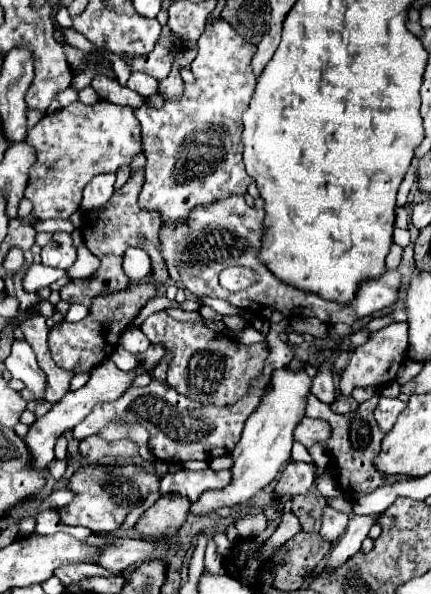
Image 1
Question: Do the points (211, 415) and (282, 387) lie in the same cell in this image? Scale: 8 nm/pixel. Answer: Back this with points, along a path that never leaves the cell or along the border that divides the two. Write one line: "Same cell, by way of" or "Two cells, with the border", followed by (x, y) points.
Two cells, with the border (231, 455), (237, 442), (241, 439), (247, 418), (258, 408), (261, 400)

